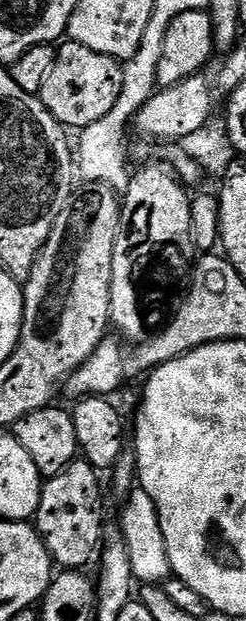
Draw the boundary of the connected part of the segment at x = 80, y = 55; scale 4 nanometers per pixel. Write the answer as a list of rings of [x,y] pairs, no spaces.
[[[67,39],[58,46],[53,67],[49,75],[45,75],[45,83],[41,83],[37,96],[60,125],[71,131],[81,131],[89,127],[89,123],[97,123],[97,119],[105,119],[105,115],[113,111],[117,95],[121,95],[122,82],[123,67],[115,58]]]

